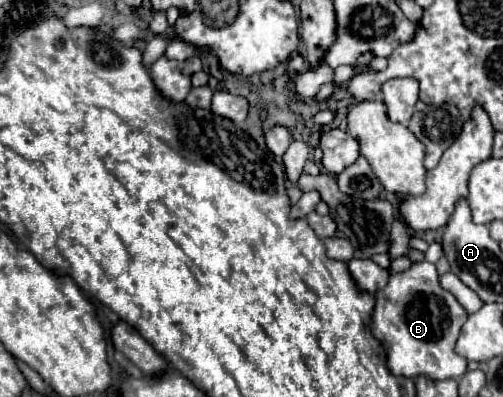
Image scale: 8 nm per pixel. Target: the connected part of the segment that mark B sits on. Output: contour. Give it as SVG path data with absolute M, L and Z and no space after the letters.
M422 260L414 262L406 272L392 274L388 284L376 292L376 308L372 314L372 334L384 344L388 354L388 368L396 376L416 378L416 376L428 376L432 380L444 380L444 378L460 378L466 374L466 360L454 352L454 344L460 336L460 328L464 326L468 318L468 312L460 306L460 302L440 286L440 276L436 272L436 266Z

